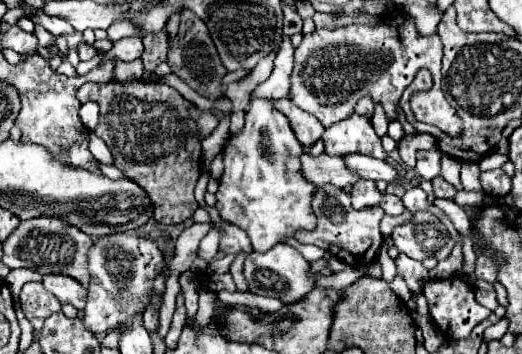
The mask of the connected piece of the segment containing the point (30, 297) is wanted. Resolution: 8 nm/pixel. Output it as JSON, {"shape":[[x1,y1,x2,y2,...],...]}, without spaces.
{"shape":[[29,282,21,290,21,310,25,318,33,324,37,332,41,332,41,326,47,316,61,310,61,304,53,300,53,296,41,286,41,282]]}

